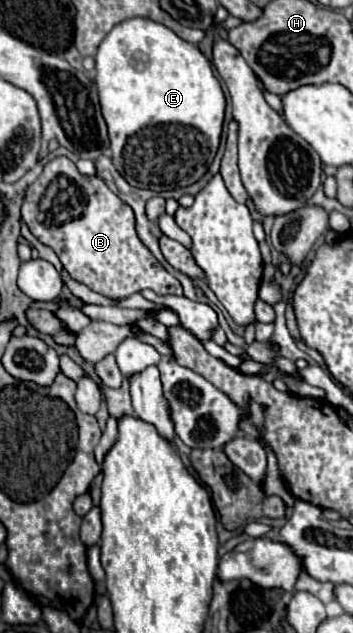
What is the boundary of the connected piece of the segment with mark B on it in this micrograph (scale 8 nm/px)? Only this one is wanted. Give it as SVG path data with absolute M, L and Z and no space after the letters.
M55 157L53 161L49 161L41 177L27 189L25 201L21 205L21 219L43 245L49 245L57 253L63 267L69 271L73 279L85 283L87 287L101 295L121 299L141 289L153 289L157 295L183 295L181 283L139 241L135 233L135 219L131 207L125 205L113 191L109 191L109 187L99 177L81 175L75 163L69 161L67 157Z

